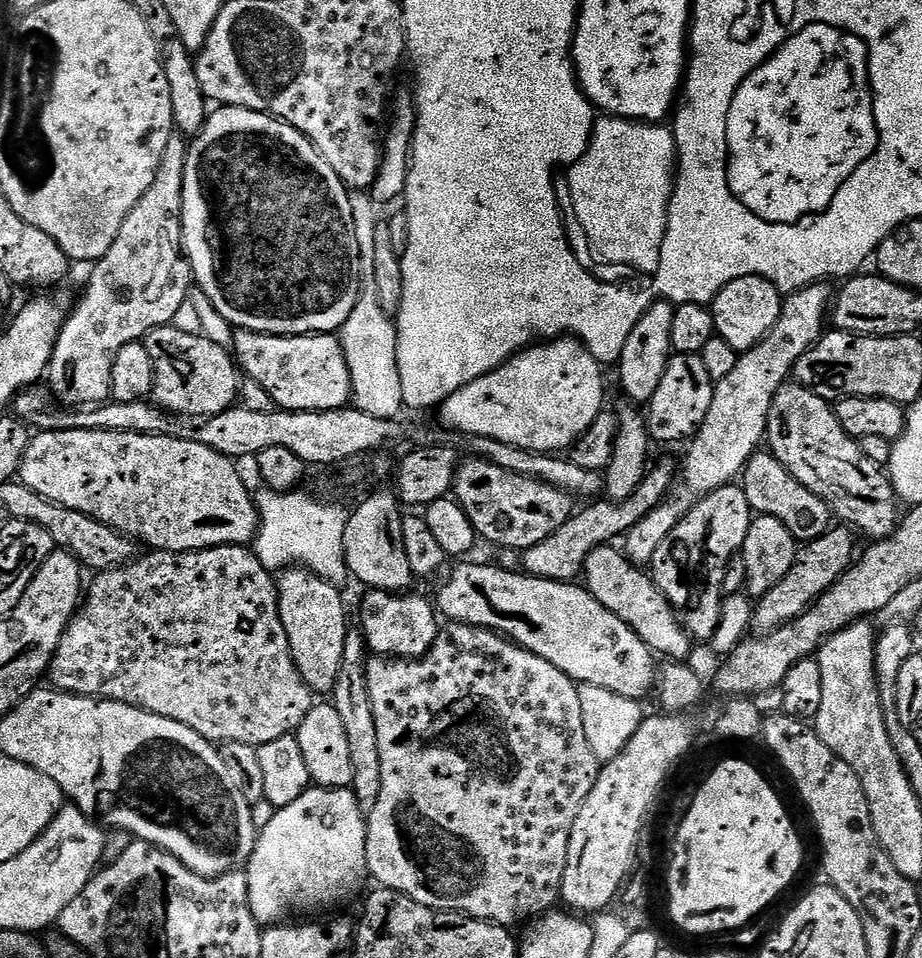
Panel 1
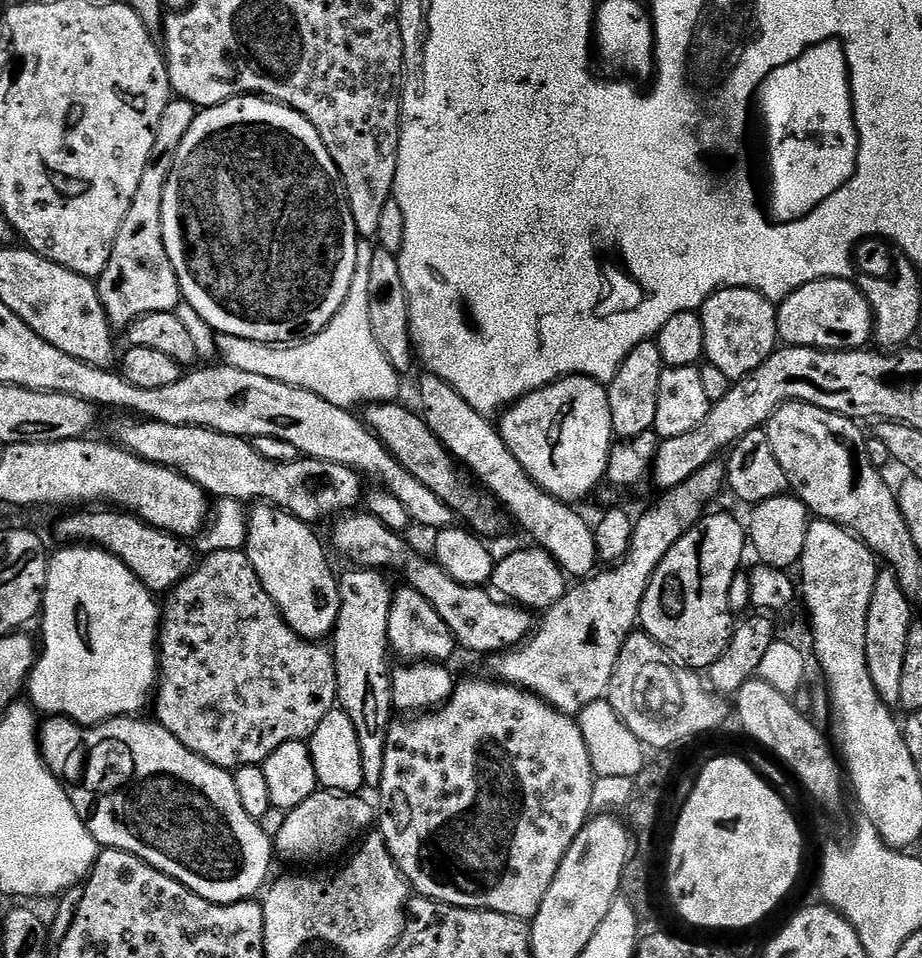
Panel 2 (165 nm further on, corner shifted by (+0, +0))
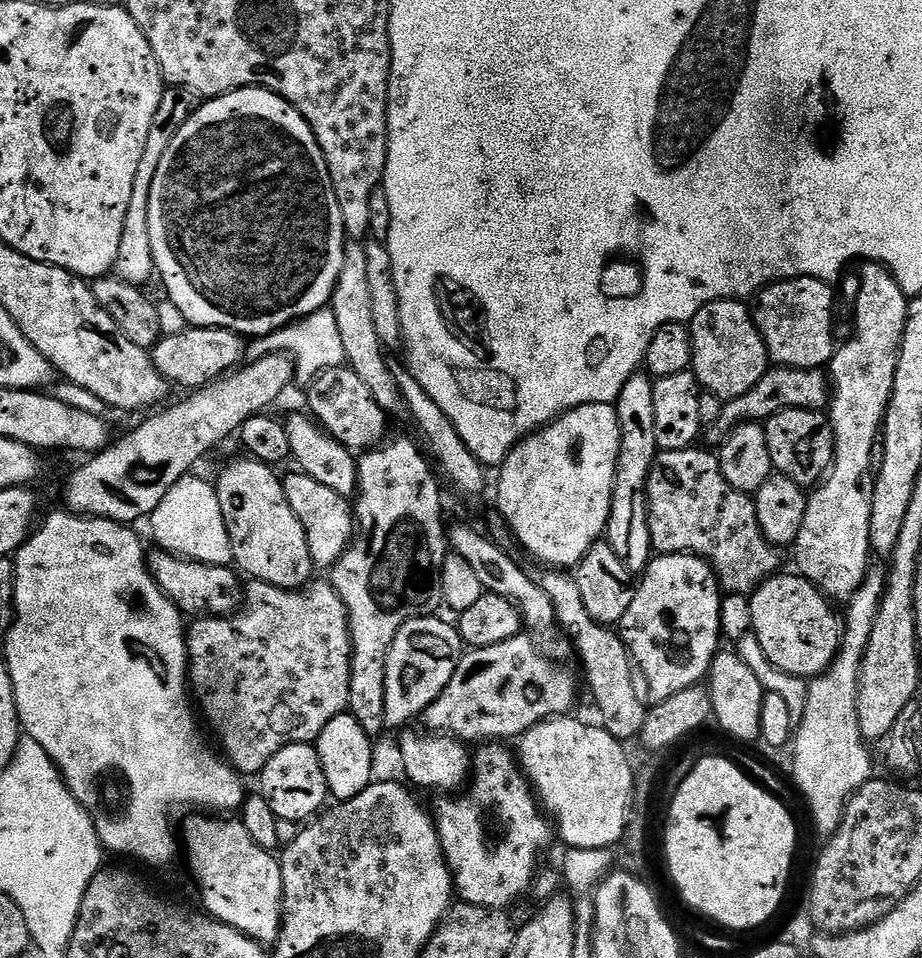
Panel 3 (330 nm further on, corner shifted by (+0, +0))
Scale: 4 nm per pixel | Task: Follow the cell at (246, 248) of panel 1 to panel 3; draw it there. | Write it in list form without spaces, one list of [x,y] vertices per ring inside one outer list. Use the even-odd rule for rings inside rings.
[[[238,88],[235,92],[225,92],[222,96],[213,96],[205,99],[196,109],[196,113],[178,130],[174,137],[174,142],[166,150],[162,162],[158,165],[158,174],[154,174],[154,186],[150,186],[150,246],[154,250],[154,262],[158,273],[158,280],[164,283],[164,288],[168,291],[168,296],[172,299],[172,304],[188,319],[189,325],[198,328],[228,328],[232,332],[240,333],[244,338],[264,337],[276,332],[289,324],[310,316],[320,309],[327,309],[332,299],[332,291],[336,289],[338,274],[342,274],[342,262],[344,261],[344,249],[346,247],[346,237],[342,226],[342,210],[338,210],[338,194],[334,194],[334,182],[330,178],[330,170],[326,166],[326,158],[302,114],[292,104],[286,103],[278,94],[274,94],[269,88]]]

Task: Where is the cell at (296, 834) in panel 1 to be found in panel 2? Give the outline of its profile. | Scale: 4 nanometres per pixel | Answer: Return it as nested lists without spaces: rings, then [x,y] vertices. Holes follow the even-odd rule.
[[[317,790],[313,796],[306,798],[306,802],[302,802],[302,806],[291,809],[282,830],[274,839],[279,859],[281,856],[296,864],[308,864],[311,860],[328,860],[339,852],[347,853],[354,842],[359,841],[374,824],[373,805],[371,808],[362,797],[351,792]]]

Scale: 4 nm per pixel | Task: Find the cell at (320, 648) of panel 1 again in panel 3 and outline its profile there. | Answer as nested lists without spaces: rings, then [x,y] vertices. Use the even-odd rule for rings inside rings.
[[[243,458],[244,460],[236,460],[233,464],[228,464],[220,472],[220,477],[214,480],[214,487],[218,494],[218,502],[222,506],[222,518],[224,519],[224,531],[228,534],[228,547],[230,549],[231,559],[234,561],[235,567],[239,569],[245,577],[254,580],[265,580],[279,588],[295,590],[304,587],[313,579],[314,565],[312,555],[310,554],[310,546],[306,542],[306,530],[302,530],[302,522],[298,522],[298,514],[294,514],[294,510],[290,510],[290,502],[286,502],[286,494],[284,493],[284,481],[278,475],[275,476],[273,469],[269,465],[264,464],[260,460],[251,458]]]

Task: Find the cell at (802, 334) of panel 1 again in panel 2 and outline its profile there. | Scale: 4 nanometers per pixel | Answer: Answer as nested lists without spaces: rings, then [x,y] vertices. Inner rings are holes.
[[[719,463],[707,464],[694,478],[682,482],[682,486],[667,489],[664,496],[649,512],[644,512],[632,525],[632,541],[630,550],[623,560],[615,566],[605,567],[595,574],[587,577],[583,582],[576,582],[568,589],[554,606],[543,613],[541,622],[528,637],[523,646],[505,650],[493,655],[488,668],[493,677],[499,678],[503,683],[514,684],[517,688],[527,688],[536,696],[541,696],[547,704],[554,706],[559,712],[579,714],[583,708],[590,706],[590,702],[598,702],[608,695],[608,687],[614,674],[614,666],[618,666],[618,654],[622,654],[622,646],[626,638],[637,627],[640,618],[642,598],[652,581],[654,570],[670,554],[670,546],[678,542],[678,538],[685,536],[696,521],[705,515],[708,503],[715,498],[726,484],[726,472]]]

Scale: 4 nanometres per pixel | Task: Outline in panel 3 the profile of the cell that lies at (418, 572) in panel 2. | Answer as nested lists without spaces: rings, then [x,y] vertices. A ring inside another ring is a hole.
[[[292,470],[289,476],[283,477],[283,481],[286,502],[290,502],[290,510],[298,514],[298,522],[302,522],[302,530],[306,530],[306,542],[310,546],[313,565],[317,569],[331,569],[342,558],[358,531],[349,497],[322,486],[322,482],[314,482],[314,478],[299,470]]]

